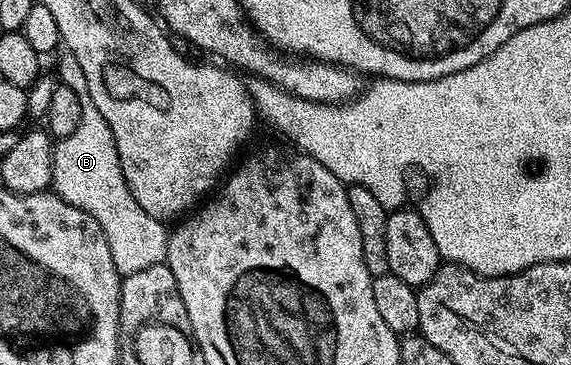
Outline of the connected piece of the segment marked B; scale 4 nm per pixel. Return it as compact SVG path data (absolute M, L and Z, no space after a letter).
M69 53L63 54L58 63L57 78L68 89L80 97L80 125L68 137L54 143L54 160L52 161L52 191L59 195L68 205L76 205L84 213L96 217L100 229L108 237L108 249L112 249L112 261L119 275L125 277L132 273L140 273L140 269L148 269L148 265L156 265L166 258L166 236L168 227L163 220L148 217L140 205L136 205L136 197L132 197L132 189L124 181L124 173L120 169L120 153L116 153L116 137L112 137L112 129L108 129L108 121L100 117L100 109L92 105L92 97L88 93L88 81L84 81L84 72L80 69L80 61Z

